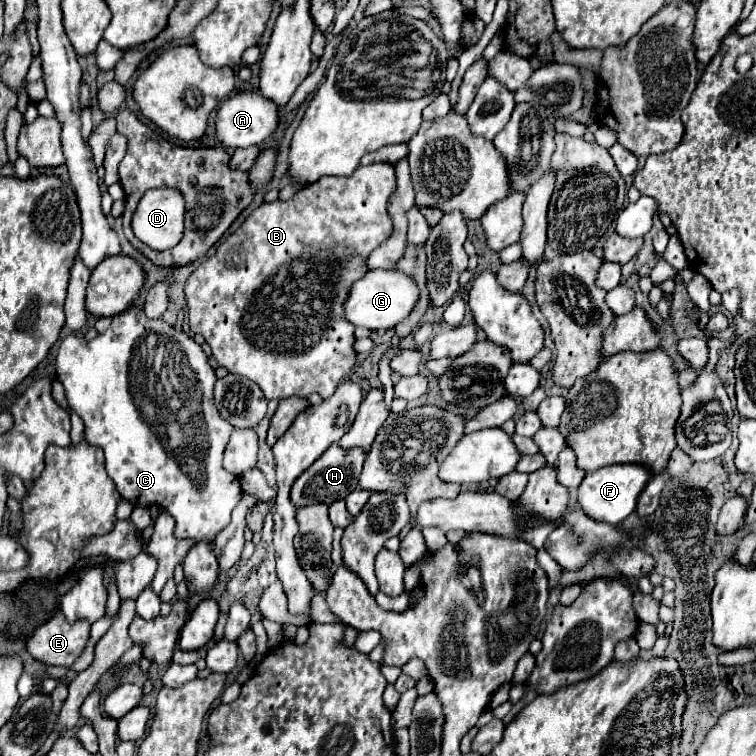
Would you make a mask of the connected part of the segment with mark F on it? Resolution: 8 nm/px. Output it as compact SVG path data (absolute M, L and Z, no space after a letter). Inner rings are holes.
M612 465L608 469L588 473L578 487L578 507L596 521L620 525L636 509L638 495L642 493L650 477L652 475L648 473L648 469L644 469L644 465Z

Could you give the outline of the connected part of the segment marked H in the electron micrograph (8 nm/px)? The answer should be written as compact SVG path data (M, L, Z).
M330 445L328 453L324 453L324 457L320 457L320 461L316 461L310 469L306 469L306 473L302 473L292 483L292 489L290 489L292 503L296 507L312 505L312 503L330 505L336 499L348 497L348 493L358 489L358 477L362 473L364 457L366 457L366 453L362 449L340 449L340 445Z

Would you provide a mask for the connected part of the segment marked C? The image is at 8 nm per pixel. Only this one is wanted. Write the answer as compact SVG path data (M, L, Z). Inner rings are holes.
M130 307L124 313L115 316L112 319L110 329L107 329L106 333L96 335L91 341L87 341L82 333L77 332L70 334L60 343L60 349L58 349L56 357L56 375L58 375L58 379L62 381L62 385L66 389L66 399L70 403L70 407L82 417L82 421L86 425L86 441L90 445L96 445L96 447L104 449L108 477L114 481L118 493L124 499L128 499L130 503L134 503L138 507L158 505L160 509L168 511L174 517L174 521L176 521L176 537L178 539L192 539L192 541L208 541L208 543L212 543L216 539L216 535L230 523L230 515L232 515L234 507L242 499L242 489L240 489L238 477L234 477L232 473L222 469L222 455L224 455L226 443L228 443L230 433L234 431L234 427L226 419L220 417L220 413L218 413L218 409L214 405L214 397L212 397L212 389L214 389L214 383L216 383L214 369L208 365L208 357L202 351L202 347L192 337L188 337L186 333L176 333L174 327L170 327L166 321L148 319L144 315L144 311L138 309L138 307ZM174 395L178 399L182 399L182 403L174 403Z

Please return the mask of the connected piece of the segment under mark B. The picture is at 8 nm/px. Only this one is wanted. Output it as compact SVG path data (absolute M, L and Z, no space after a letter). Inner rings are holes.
M374 163L374 165L362 165L356 169L356 173L352 177L324 177L312 185L306 185L304 189L300 189L292 199L288 201L274 201L274 203L262 203L258 209L254 209L250 213L250 217L242 223L242 227L232 233L216 251L216 255L212 255L208 261L204 261L186 281L186 303L188 303L188 325L192 329L192 333L200 333L204 335L206 343L212 347L212 355L218 359L220 367L226 367L230 373L238 373L254 383L260 385L260 389L264 391L266 399L284 399L284 397L308 397L312 393L320 393L324 399L328 399L338 383L350 375L354 363L356 363L356 351L354 351L354 325L348 323L344 319L344 301L348 297L348 289L352 287L352 283L362 277L368 269L364 265L366 255L370 255L372 249L376 249L382 241L386 241L392 233L392 221L388 217L386 205L388 205L388 197L392 193L396 185L396 175L394 175L394 167L390 163ZM318 233L328 233L328 239L324 243L324 247L320 249L320 245L308 245L306 241L318 241ZM336 235L346 235L350 237L350 243L342 243L336 245L334 237ZM348 245L362 245L362 257L346 257L346 255L354 255L354 251Z

